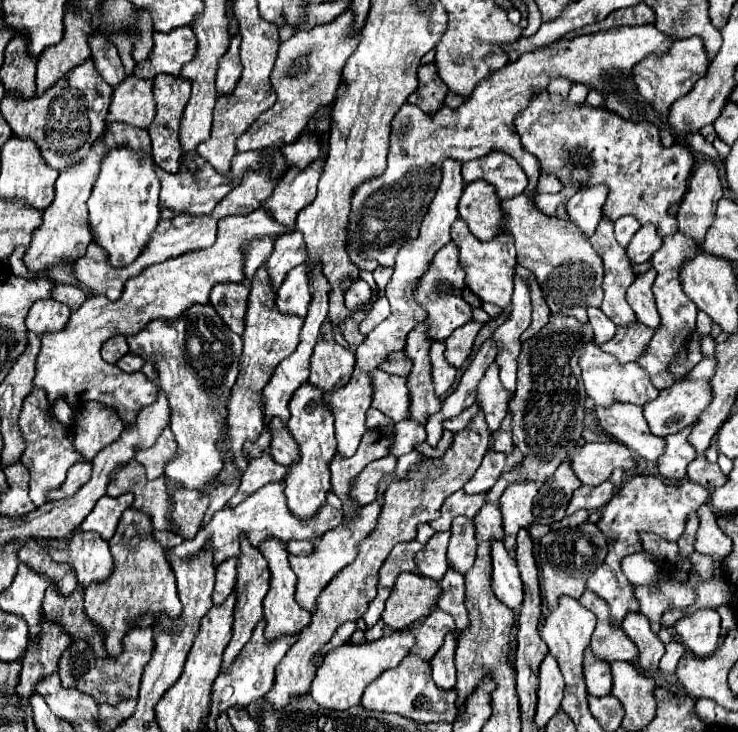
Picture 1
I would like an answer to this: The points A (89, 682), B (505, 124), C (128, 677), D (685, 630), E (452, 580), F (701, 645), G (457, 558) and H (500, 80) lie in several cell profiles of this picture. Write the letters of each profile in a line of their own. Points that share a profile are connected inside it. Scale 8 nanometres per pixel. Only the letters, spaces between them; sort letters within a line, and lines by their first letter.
A C
B H
D F
E
G

